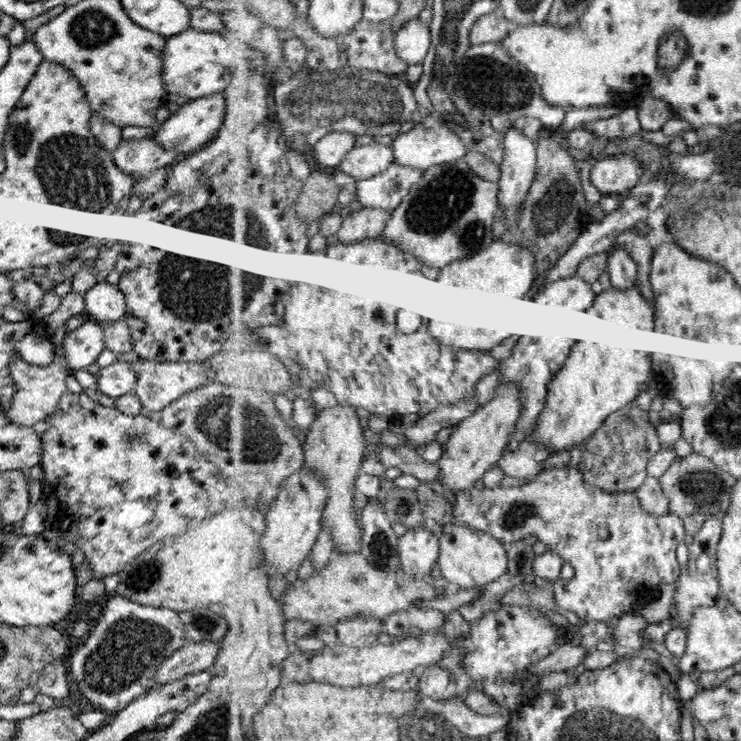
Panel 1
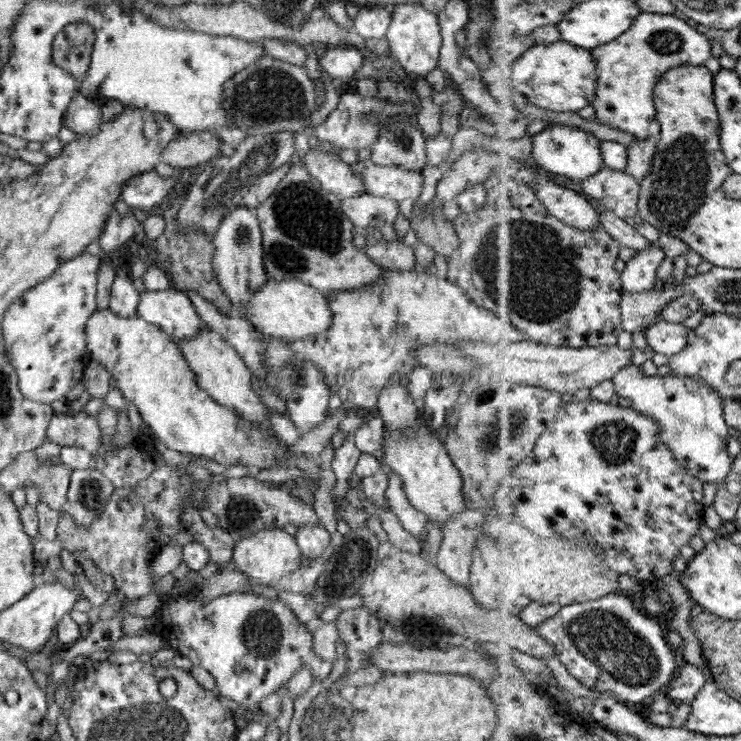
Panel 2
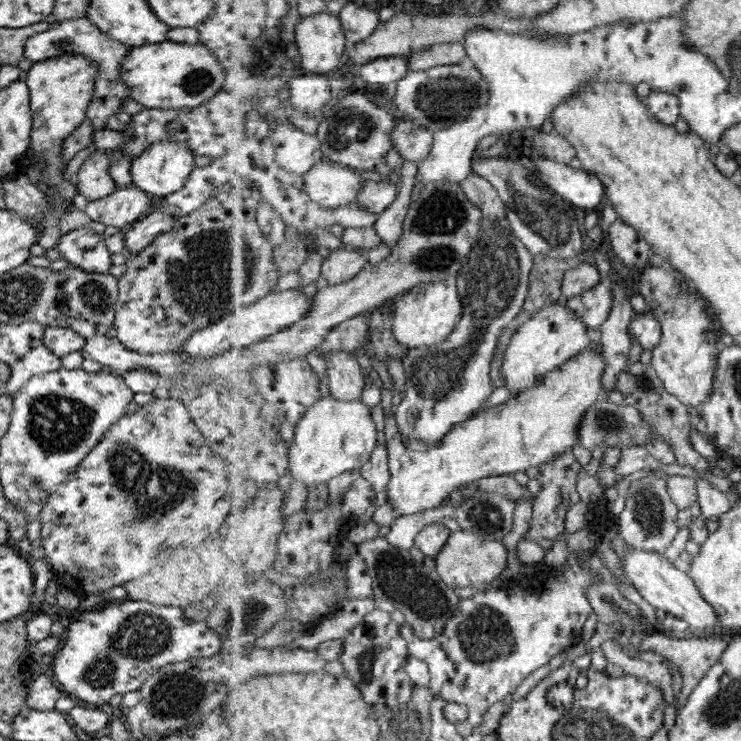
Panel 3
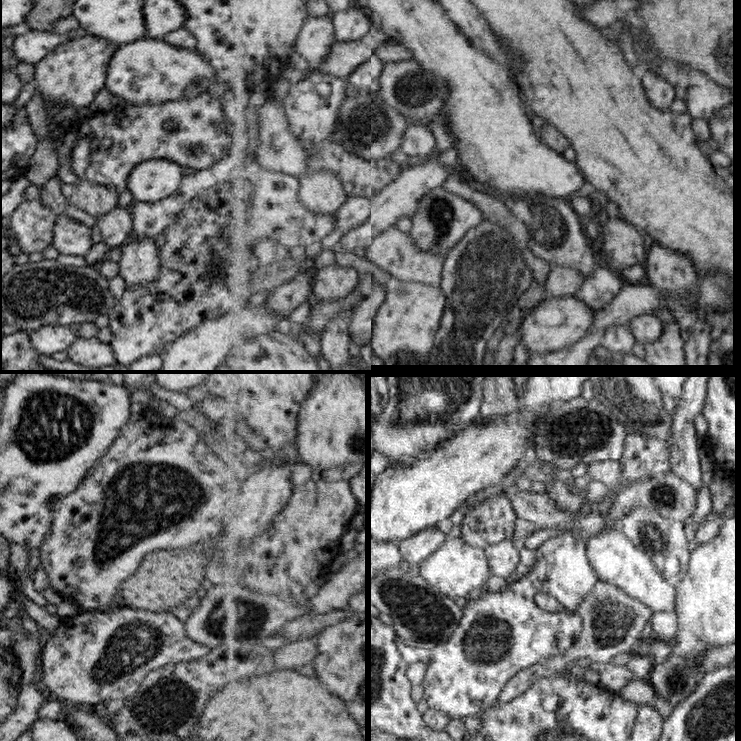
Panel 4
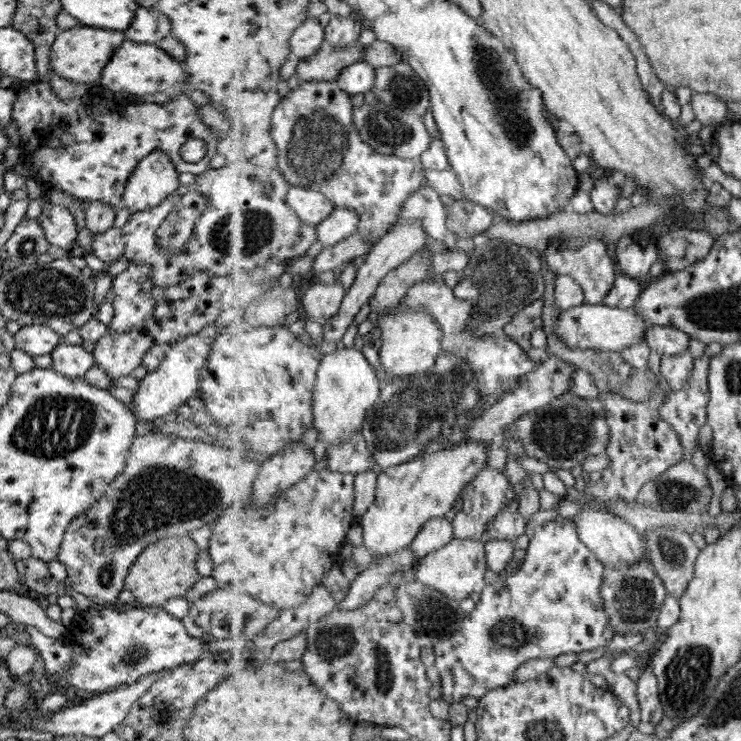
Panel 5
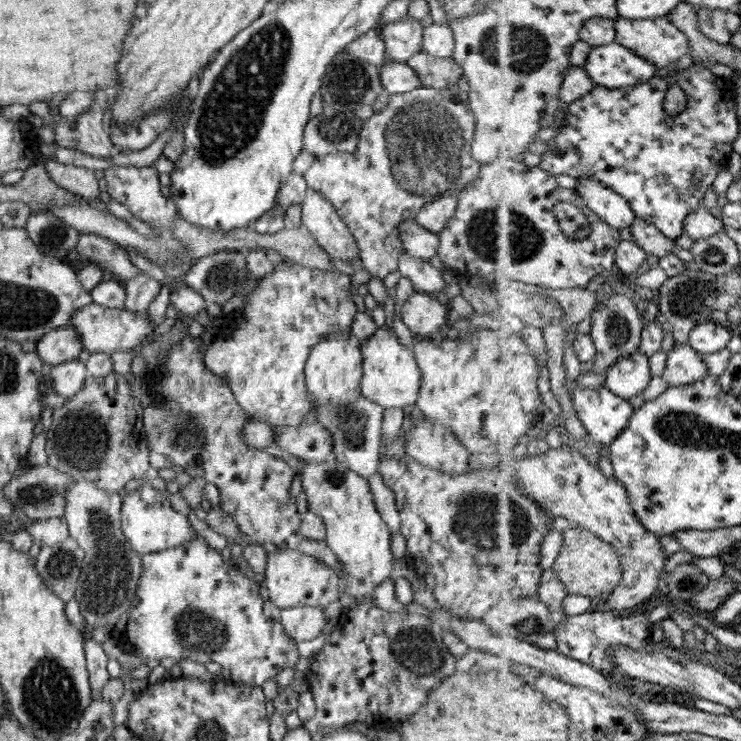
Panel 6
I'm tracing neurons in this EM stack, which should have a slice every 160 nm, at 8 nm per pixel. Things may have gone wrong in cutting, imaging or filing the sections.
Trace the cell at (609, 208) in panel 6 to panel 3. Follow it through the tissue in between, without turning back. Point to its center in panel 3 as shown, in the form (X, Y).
(163, 168)

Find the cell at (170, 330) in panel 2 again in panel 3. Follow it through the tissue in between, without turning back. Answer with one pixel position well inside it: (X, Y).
(594, 308)

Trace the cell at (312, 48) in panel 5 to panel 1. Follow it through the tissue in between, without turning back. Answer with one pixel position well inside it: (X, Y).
(338, 8)

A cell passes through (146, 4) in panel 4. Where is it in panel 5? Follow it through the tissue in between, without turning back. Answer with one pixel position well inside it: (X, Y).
(148, 26)

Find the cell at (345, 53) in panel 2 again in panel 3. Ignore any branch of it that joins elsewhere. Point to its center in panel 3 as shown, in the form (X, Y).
(392, 69)

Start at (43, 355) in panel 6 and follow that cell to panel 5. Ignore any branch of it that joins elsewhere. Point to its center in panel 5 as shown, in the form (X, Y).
(666, 341)

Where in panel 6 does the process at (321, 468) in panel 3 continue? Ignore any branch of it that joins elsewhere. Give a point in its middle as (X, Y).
(389, 378)

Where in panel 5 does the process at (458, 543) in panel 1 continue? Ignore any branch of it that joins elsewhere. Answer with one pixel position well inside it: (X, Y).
(458, 570)

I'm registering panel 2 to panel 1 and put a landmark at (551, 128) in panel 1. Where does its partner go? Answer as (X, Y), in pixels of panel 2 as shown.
(191, 139)

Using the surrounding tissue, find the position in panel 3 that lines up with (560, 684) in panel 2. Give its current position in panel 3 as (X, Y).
(180, 684)

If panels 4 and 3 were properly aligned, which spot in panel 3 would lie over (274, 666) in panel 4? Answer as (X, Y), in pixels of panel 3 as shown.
(280, 663)

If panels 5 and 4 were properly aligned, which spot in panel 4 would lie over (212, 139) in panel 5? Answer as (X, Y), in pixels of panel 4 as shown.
(214, 138)

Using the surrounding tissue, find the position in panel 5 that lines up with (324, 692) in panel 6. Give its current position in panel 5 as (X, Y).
(416, 692)

